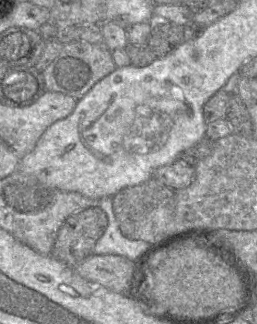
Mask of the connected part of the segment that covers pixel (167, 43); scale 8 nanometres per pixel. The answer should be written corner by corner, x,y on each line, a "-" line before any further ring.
151,20
151,30
145,46
156,58
163,58
185,42
183,27
169,20

